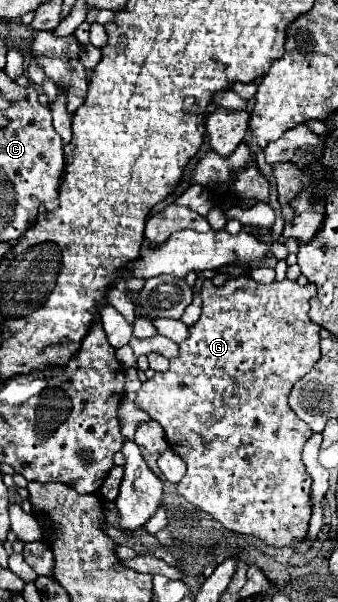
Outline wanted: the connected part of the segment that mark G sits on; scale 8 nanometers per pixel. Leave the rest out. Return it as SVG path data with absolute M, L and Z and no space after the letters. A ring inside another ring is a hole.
M252 277L228 279L222 287L214 287L212 281L206 279L204 285L202 285L200 295L202 295L202 301L204 301L202 303L202 315L200 315L200 321L190 327L190 337L184 343L180 343L180 357L170 359L170 369L168 371L156 373L152 379L142 383L142 387L138 391L138 397L136 397L136 405L140 409L144 409L152 419L156 419L162 425L172 451L176 451L184 459L188 471L182 477L182 481L176 485L176 489L182 497L186 497L198 509L210 513L216 521L224 523L224 527L234 531L234 533L254 535L270 547L286 547L294 539L304 539L306 537L310 515L312 515L310 503L308 503L310 501L312 479L306 473L306 467L302 463L302 447L312 437L312 429L294 415L294 411L288 405L288 395L290 395L292 385L298 379L302 379L320 357L320 337L318 337L318 333L320 333L322 327L314 325L308 317L310 299L316 295L316 287L312 283L302 287L296 281L288 281L288 279L274 281L270 285L260 285Z

